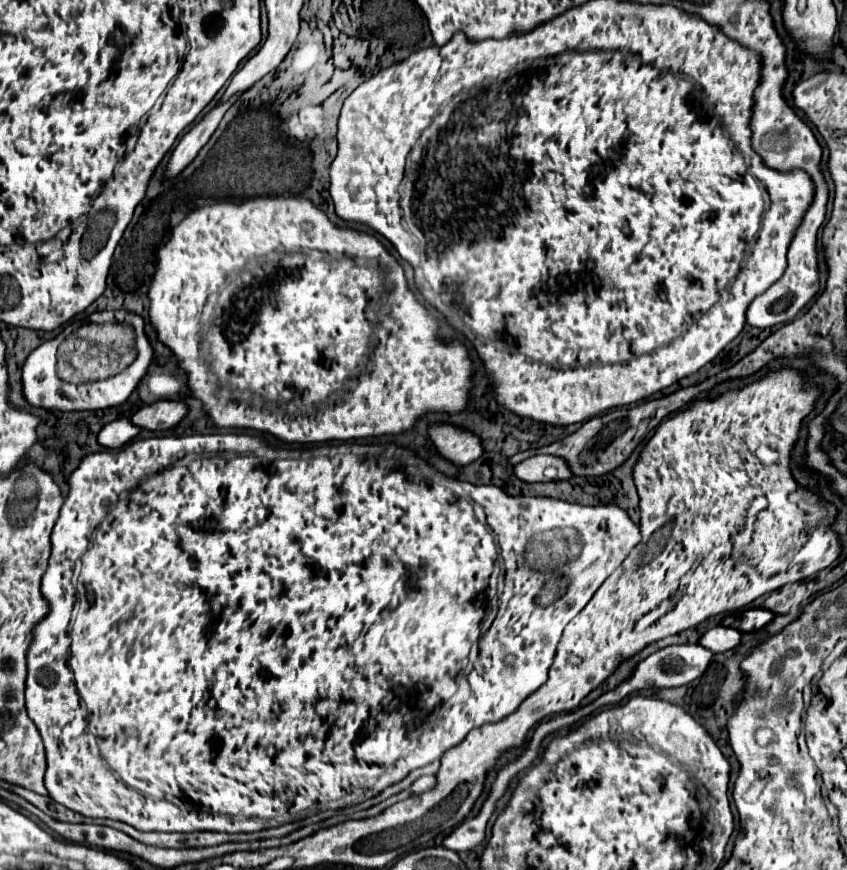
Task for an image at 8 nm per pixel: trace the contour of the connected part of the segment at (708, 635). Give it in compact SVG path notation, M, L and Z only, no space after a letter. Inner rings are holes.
M717 626L717 628L711 628L707 630L701 638L699 638L699 644L711 652L725 652L725 650L731 650L739 644L741 640L741 632L733 630L733 628L725 628L725 626Z

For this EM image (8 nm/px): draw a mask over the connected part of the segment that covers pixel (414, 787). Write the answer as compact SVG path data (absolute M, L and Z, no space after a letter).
M421 776L409 786L409 792L411 794L421 794L421 792L433 788L433 784L435 784L435 776Z

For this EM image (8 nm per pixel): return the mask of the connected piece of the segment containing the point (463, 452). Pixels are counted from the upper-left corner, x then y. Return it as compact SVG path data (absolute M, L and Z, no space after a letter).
M433 424L429 428L429 434L431 434L431 440L437 446L439 454L445 460L453 462L455 466L467 466L483 454L479 438L471 432L459 430L455 426Z

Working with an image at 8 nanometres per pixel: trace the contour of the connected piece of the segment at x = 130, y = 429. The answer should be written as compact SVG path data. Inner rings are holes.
M121 418L121 420L105 424L97 436L97 442L103 448L121 448L129 444L137 434L139 434L139 428L133 426L127 418Z

